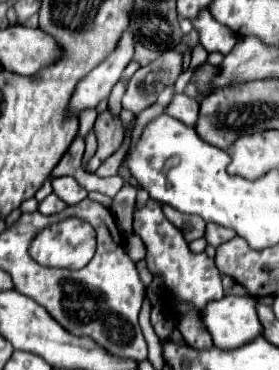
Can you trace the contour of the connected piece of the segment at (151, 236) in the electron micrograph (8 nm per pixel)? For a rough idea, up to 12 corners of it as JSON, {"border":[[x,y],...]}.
{"border":[[148,199],[134,209],[146,261],[172,297],[198,311],[222,297],[220,271],[192,253]]}

